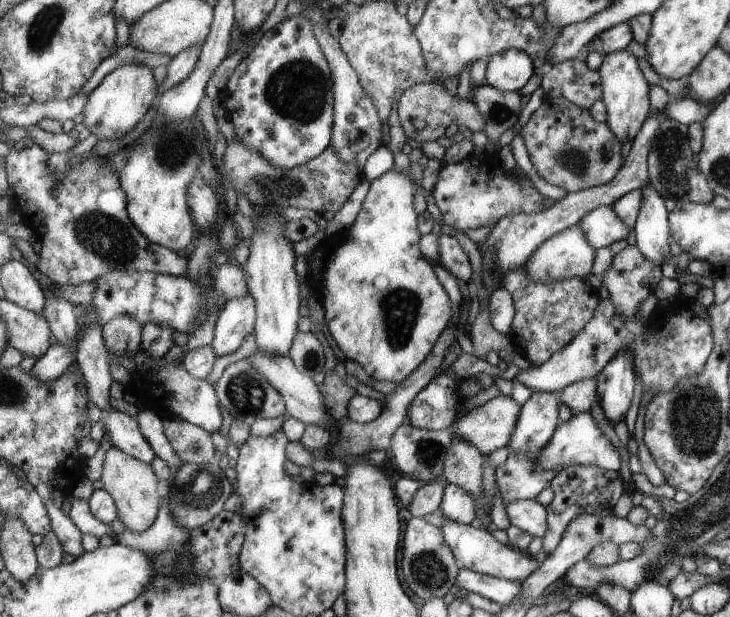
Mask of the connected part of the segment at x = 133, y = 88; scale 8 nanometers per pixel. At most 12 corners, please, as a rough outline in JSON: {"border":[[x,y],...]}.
{"border":[[120,66],[91,92],[84,122],[120,140],[159,94],[154,70]]}

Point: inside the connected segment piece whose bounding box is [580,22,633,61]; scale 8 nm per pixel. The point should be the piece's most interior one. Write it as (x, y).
(616, 38)

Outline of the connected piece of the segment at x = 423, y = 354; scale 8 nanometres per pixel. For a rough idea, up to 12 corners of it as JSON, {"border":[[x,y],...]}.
{"border":[[373,179],[308,279],[345,358],[396,385],[452,316],[414,181]]}

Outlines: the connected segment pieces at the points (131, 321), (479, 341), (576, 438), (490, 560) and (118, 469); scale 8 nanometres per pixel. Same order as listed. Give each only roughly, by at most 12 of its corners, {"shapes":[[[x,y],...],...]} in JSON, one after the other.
{"shapes":[[[122,315],[105,326],[116,357],[141,350],[143,326]],[[486,307],[480,309],[468,333],[476,357],[489,350],[512,348],[511,337],[500,334]],[[590,411],[560,422],[541,469],[596,465],[617,473],[620,452]],[[446,519],[460,569],[523,582],[541,562],[486,529]],[[114,446],[102,480],[117,518],[141,533],[163,496],[151,463]]]}

